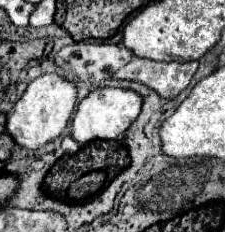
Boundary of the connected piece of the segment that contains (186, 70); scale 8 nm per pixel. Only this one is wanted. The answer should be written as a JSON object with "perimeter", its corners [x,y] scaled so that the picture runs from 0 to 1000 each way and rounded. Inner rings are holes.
{"perimeter":[[[591,246],[547,297],[529,297],[529,315],[502,323],[502,341],[600,341],[662,366],[698,401],[716,401],[716,418],[769,427],[813,384],[831,384],[876,289],[884,289],[884,263],[831,263],[831,272],[751,263],[742,272],[742,263]]]}

